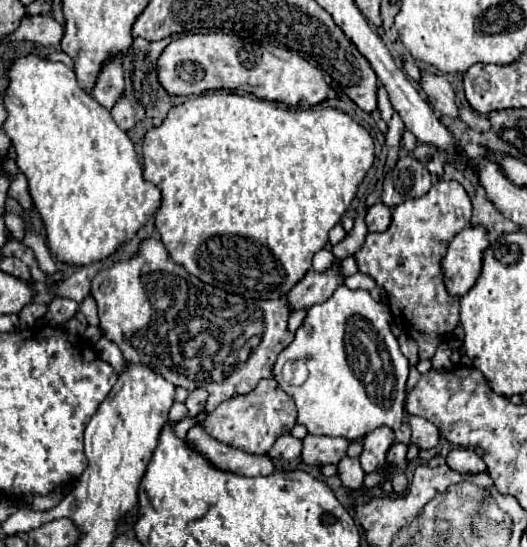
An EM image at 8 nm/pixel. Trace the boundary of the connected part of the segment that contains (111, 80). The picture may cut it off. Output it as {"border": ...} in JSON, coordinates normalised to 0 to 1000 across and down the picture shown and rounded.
{"border":[[[211,102],[188,139],[184,139],[184,150],[176,157],[176,179],[199,194],[203,201],[214,197],[214,190],[222,186],[222,179],[230,176],[233,168],[233,128],[230,128],[230,117],[233,117],[233,106],[230,102]]]}

